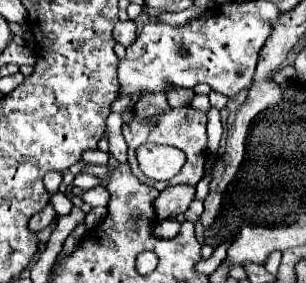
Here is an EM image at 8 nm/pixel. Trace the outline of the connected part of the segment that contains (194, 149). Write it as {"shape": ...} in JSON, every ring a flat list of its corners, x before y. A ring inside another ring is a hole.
{"shape":[[186,106,186,108,174,108,174,110,158,116,158,126,150,126,146,118,136,118,134,116,134,120,130,124,124,124,122,132,124,132,124,138,128,142,128,164,132,168,132,174,140,182,154,186,156,190,162,190,162,188,172,186,172,184,190,184,190,186,196,186,202,180,202,176,204,176,204,162,206,162,206,154,208,154,208,148,206,148,206,114,204,112,194,110,190,106],[146,142,172,144,172,146,180,148,186,154,186,164,182,166,182,170,172,180,156,182,156,180,150,180,148,176,142,174,142,170,138,168,138,160,136,160,136,148,142,146,142,144,146,144]]}

